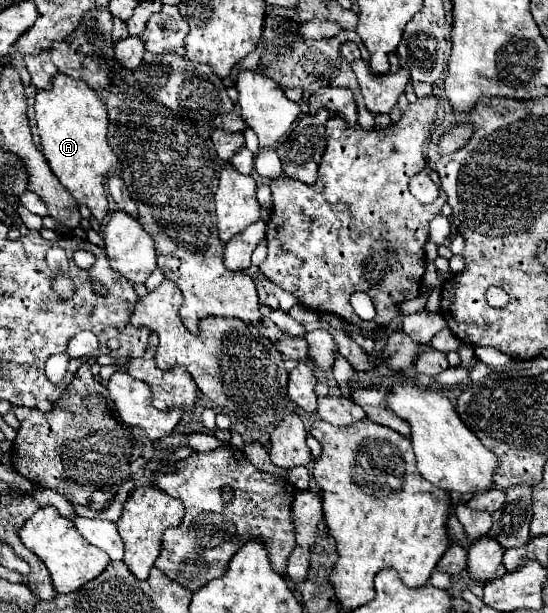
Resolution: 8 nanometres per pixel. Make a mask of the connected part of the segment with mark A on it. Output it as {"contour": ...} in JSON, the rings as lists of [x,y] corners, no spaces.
{"contour":[[[59,72],[53,76],[51,90],[37,92],[35,120],[49,168],[59,178],[59,182],[71,192],[71,196],[79,204],[85,204],[93,212],[93,216],[101,222],[107,214],[105,174],[115,170],[117,166],[117,156],[107,144],[105,102],[83,80],[75,80]]]}

